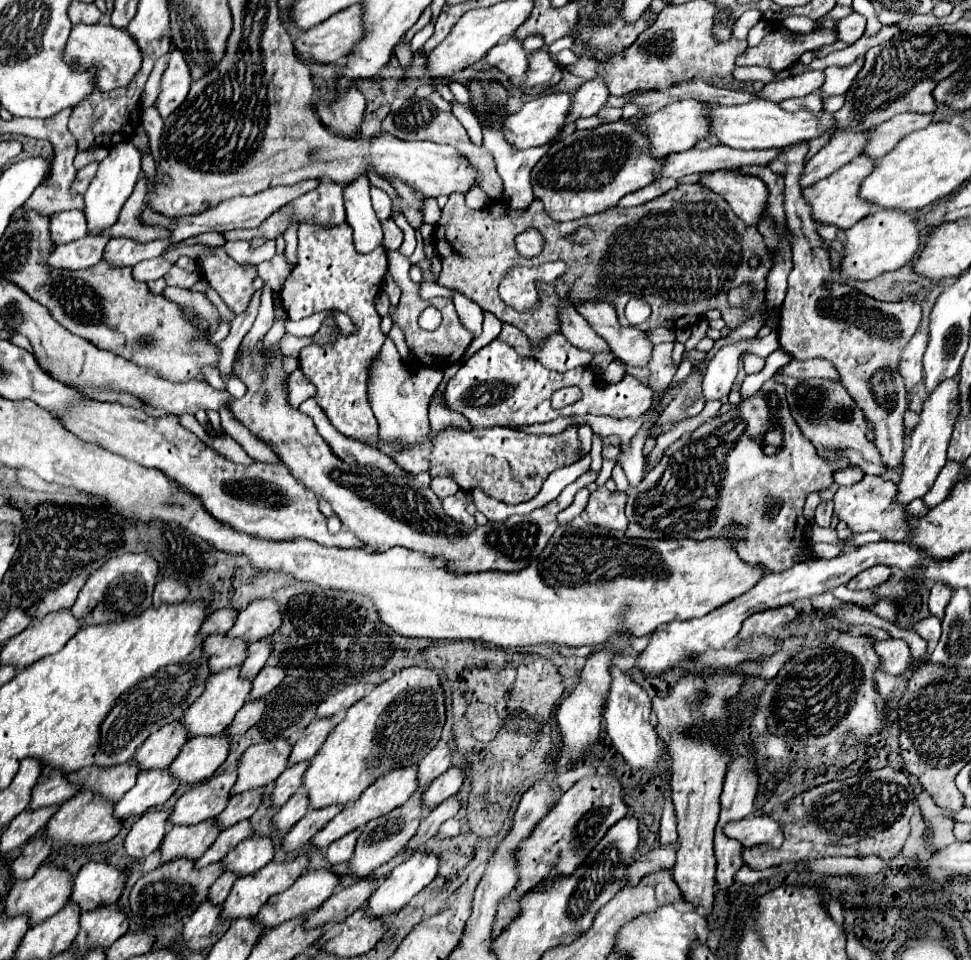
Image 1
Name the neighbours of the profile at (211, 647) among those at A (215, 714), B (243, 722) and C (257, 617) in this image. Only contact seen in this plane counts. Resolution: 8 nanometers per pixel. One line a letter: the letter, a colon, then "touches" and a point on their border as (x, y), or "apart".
A: touches (223, 670)
B: apart
C: touches (237, 637)

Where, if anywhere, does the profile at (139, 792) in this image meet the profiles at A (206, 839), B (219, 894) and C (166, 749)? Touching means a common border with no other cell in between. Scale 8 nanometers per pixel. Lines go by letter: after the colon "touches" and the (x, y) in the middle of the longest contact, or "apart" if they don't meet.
A: apart
B: apart
C: touches (153, 770)

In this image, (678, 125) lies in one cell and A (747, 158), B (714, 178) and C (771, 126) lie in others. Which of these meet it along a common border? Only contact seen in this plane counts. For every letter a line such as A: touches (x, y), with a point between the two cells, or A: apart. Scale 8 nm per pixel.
A: touches (681, 151)
B: apart
C: touches (711, 118)

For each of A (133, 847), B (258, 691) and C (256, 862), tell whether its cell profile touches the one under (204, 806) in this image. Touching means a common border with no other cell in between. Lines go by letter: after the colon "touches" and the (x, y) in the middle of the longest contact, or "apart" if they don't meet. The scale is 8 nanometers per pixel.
A: touches (166, 820)
B: apart
C: apart

